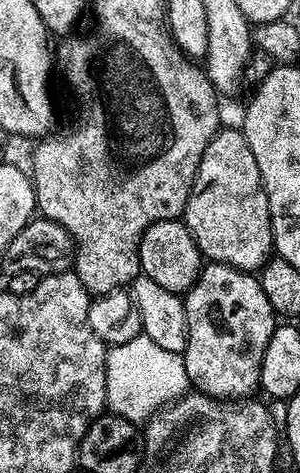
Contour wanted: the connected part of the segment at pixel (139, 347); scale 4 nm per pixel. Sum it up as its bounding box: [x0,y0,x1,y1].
[104,332,190,424]

